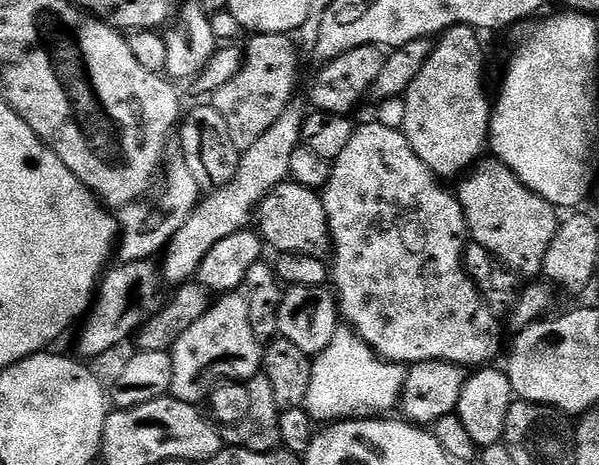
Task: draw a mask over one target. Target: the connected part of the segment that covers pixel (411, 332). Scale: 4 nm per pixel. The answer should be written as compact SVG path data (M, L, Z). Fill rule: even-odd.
M370 120L366 126L358 125L354 129L351 141L347 143L347 149L343 156L332 163L329 172L329 183L326 184L321 194L321 203L325 206L325 216L329 220L329 237L331 239L331 255L333 254L333 284L336 303L339 314L345 318L348 325L354 330L366 344L374 350L380 358L386 362L399 362L402 364L416 364L419 362L454 362L462 368L481 368L497 354L501 346L501 338L493 327L495 316L486 306L478 292L477 286L469 279L465 271L465 248L467 245L467 227L465 225L465 214L461 211L460 201L453 198L441 186L437 175L432 174L415 156L411 144L407 144L404 133L401 130L392 130L383 125L382 122Z

